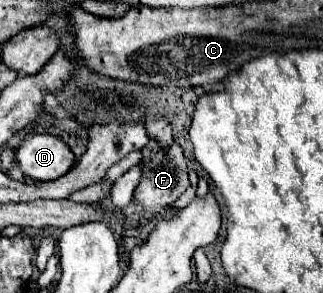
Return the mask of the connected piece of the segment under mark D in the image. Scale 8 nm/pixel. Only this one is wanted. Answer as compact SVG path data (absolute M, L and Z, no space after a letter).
M28 135L16 151L16 161L26 177L52 181L68 173L76 163L76 157L60 137Z

